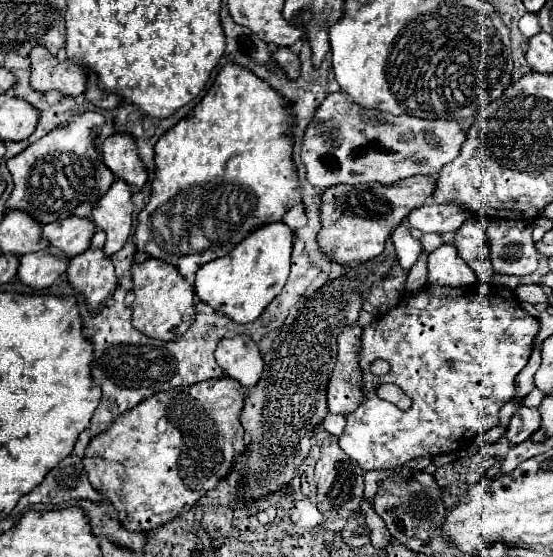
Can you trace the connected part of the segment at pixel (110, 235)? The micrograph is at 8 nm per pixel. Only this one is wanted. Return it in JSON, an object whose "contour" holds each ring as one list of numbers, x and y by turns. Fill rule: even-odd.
{"contour":[[117,179,111,189,99,199,99,203,93,209,93,223,97,229,107,233,105,253,113,255,117,253,129,233,131,233,131,213,135,205,131,201,131,189,125,181]]}

